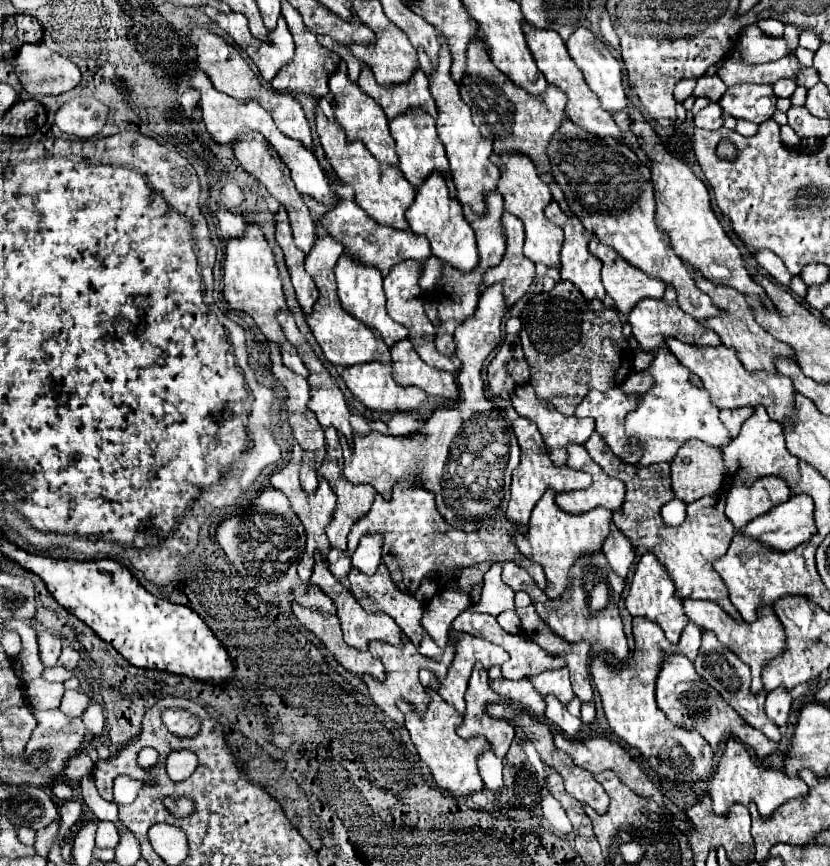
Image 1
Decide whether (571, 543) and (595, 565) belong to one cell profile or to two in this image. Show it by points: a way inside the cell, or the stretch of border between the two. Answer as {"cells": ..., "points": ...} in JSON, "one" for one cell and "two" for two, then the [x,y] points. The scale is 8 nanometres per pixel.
{"cells":"two","points":[[550,598],[552,600],[561,598],[569,591],[570,586],[573,584],[573,577],[570,576],[570,572],[578,560],[601,553]]}

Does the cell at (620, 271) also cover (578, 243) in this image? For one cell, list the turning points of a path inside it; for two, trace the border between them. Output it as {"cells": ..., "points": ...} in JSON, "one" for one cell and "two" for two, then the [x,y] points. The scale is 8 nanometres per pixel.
{"cells":"two","points":[[594,236],[590,240],[589,249],[594,256],[597,256],[602,261],[603,266],[601,269],[601,281],[607,293]]}

